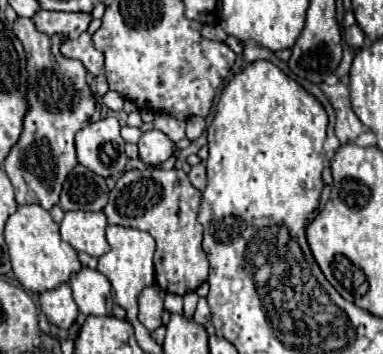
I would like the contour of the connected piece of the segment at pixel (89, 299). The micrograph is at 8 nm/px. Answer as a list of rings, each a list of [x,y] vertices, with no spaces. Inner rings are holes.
[[[82,268],[72,276],[72,292],[76,306],[86,316],[110,316],[112,314],[112,288],[106,276],[96,270]]]

